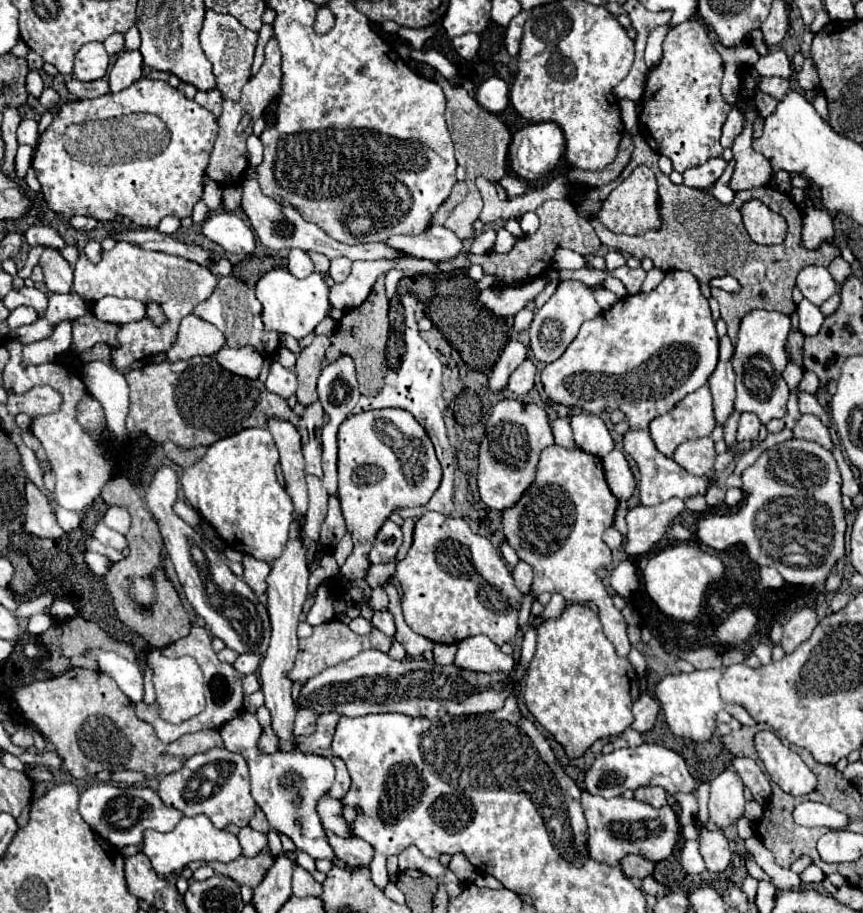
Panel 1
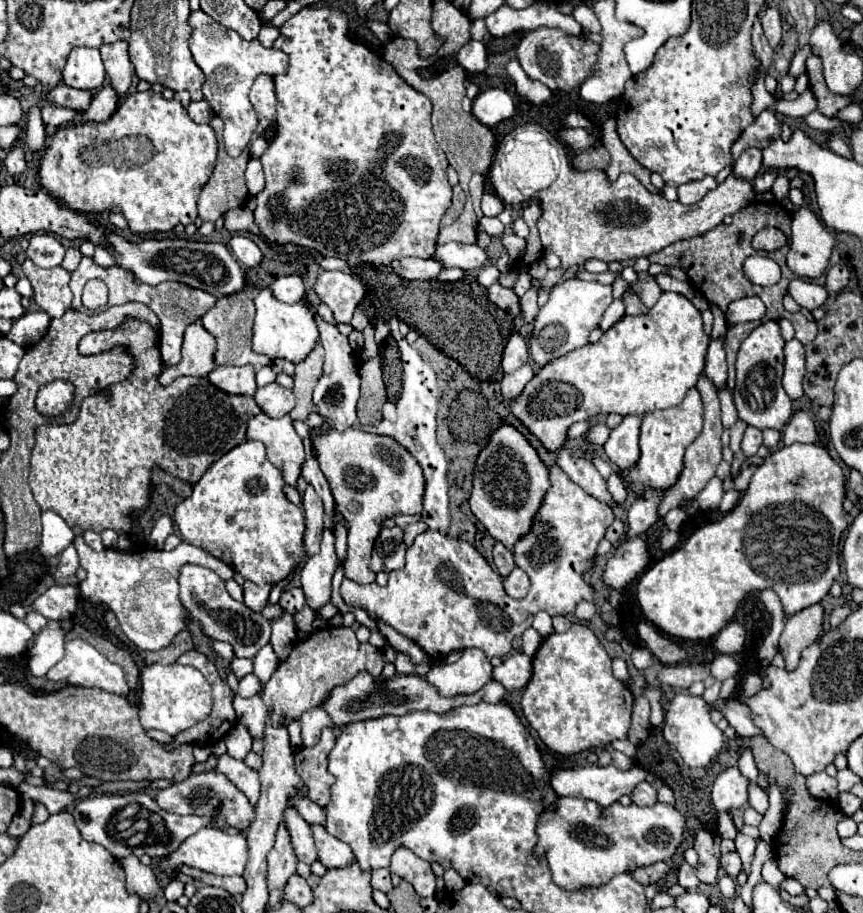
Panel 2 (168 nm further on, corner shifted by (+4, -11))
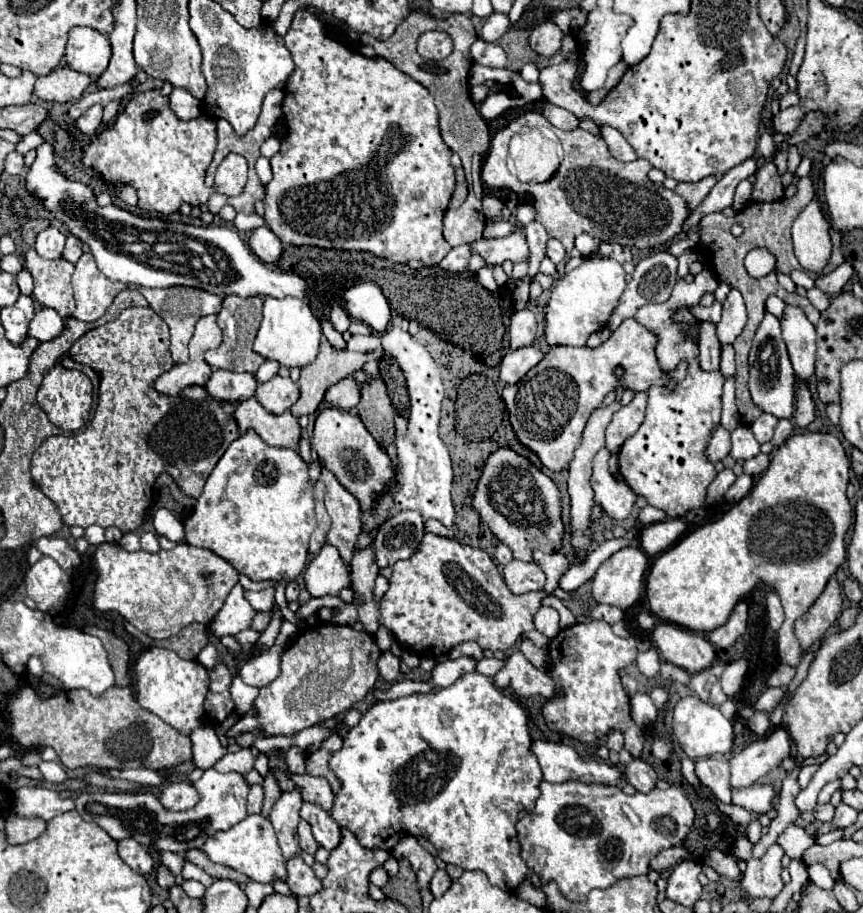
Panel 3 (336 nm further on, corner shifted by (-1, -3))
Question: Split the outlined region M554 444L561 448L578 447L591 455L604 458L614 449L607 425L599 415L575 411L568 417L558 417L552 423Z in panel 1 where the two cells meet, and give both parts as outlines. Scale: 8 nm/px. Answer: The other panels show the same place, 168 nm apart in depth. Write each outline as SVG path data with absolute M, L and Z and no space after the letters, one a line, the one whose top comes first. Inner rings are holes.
M575 411L569 415L574 441L579 448L591 455L604 458L614 449L614 441L607 425L599 415Z
M558 417L552 423L552 433L554 444L560 445L561 448L572 449L578 447L574 441L574 433L572 433L568 417Z

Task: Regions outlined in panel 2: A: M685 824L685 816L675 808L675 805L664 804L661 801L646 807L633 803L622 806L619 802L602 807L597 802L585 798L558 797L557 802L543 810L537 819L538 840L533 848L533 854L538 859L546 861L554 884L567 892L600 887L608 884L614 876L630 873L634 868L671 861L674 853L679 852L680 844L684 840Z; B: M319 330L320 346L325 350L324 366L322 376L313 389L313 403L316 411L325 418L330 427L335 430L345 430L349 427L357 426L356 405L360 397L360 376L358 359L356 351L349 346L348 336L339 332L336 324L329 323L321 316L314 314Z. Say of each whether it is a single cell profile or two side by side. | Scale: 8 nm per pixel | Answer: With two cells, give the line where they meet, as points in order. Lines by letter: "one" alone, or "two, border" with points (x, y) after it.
A: one
B: one

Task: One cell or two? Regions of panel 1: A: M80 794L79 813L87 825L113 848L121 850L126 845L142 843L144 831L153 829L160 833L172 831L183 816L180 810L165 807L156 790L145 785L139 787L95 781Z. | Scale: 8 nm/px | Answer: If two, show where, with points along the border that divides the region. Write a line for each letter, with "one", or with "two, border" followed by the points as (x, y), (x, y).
A: one

